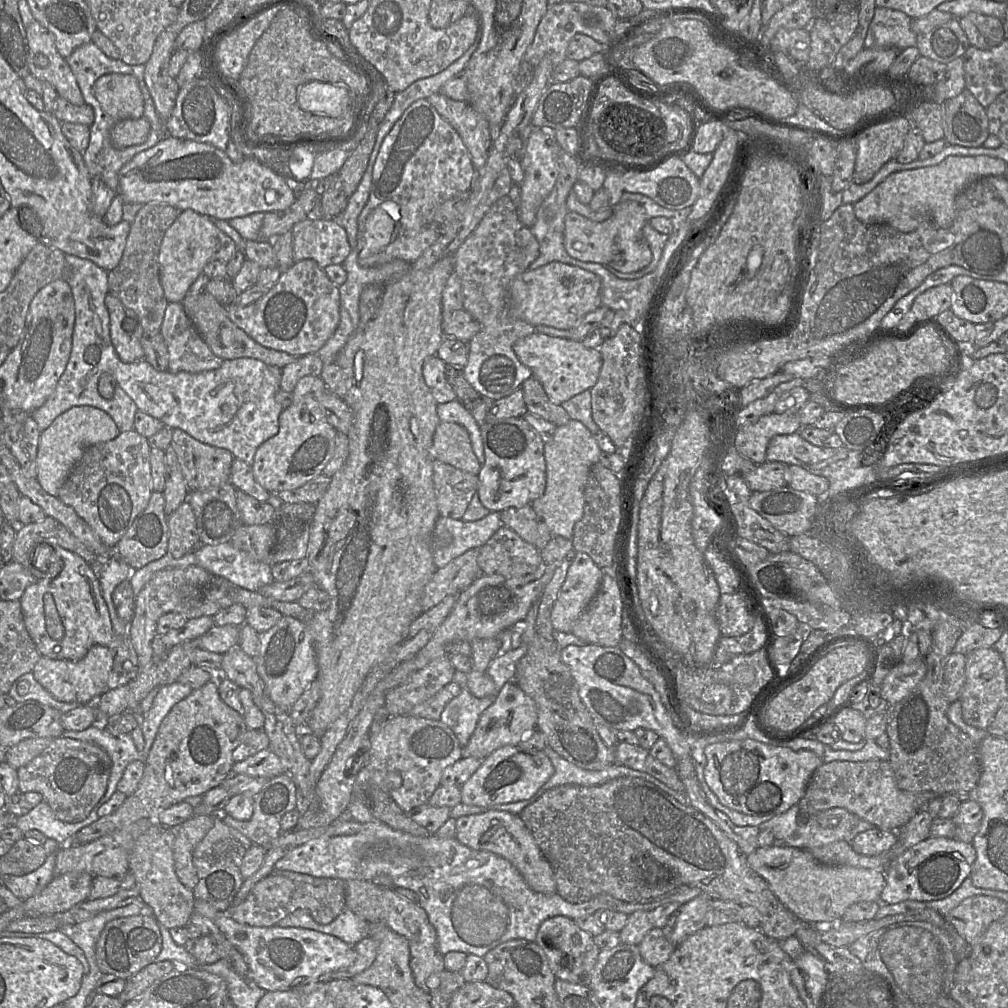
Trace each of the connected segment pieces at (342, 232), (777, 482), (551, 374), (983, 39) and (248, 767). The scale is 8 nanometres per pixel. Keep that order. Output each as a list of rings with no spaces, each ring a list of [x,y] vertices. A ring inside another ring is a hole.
[[[311,216],[296,223],[291,231],[293,233],[293,259],[295,262],[312,259],[320,268],[324,269],[331,264],[342,264],[351,252],[346,230],[336,219]]]
[[[766,461],[746,474],[745,482],[751,491],[769,491],[788,486],[785,479],[785,472],[788,464],[783,462]]]
[[[538,332],[517,340],[513,345],[513,351],[519,361],[531,369],[549,400],[556,405],[561,405],[573,396],[590,390],[596,384],[602,367],[599,349],[587,348],[581,341]]]
[[[969,12],[959,19],[970,45],[987,50],[999,45],[1004,39],[1004,22],[996,17]]]
[[[271,748],[261,750],[255,755],[235,762],[232,774],[245,774],[254,777],[272,779],[287,772],[279,756]]]

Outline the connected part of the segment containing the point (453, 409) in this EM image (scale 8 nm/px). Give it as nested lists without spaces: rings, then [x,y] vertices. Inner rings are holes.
[[[455,399],[447,403],[437,404],[437,414],[441,422],[454,422],[463,426],[469,433],[474,453],[478,461],[483,465],[485,462],[485,453],[481,426],[467,410],[462,403]]]

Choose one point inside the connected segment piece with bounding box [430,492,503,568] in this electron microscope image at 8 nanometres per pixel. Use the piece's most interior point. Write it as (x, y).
(450, 538)

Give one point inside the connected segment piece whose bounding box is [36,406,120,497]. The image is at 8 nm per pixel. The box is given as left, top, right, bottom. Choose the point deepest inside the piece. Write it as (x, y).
(61, 445)

